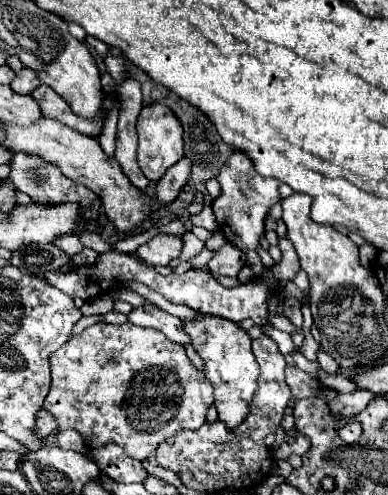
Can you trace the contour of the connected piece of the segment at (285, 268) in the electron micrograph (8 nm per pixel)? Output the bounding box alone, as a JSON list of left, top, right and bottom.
[272,236,300,282]

